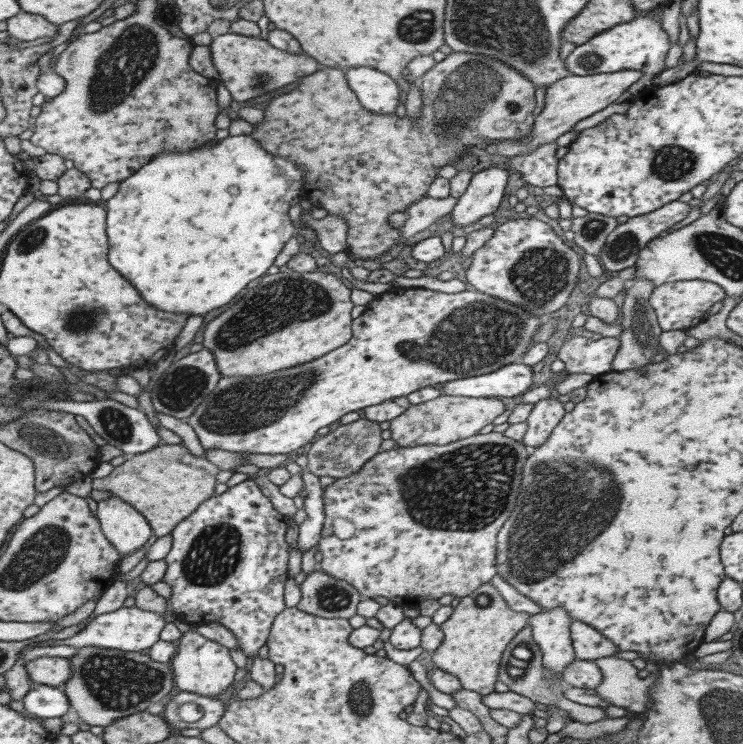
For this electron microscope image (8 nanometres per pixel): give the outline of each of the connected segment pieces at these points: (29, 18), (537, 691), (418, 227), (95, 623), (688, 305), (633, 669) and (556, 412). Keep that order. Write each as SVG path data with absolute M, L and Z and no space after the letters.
M22 11L7 20L5 24L7 25L5 32L7 32L8 37L11 40L19 40L21 42L47 38L47 36L51 38L57 34L57 26L49 24L45 18Z
M525 625L513 636L509 644L505 647L505 650L501 653L499 668L497 669L498 680L506 684L511 692L525 696L525 698L533 702L540 702L546 706L553 705L567 712L567 715L573 721L589 724L606 718L604 708L602 707L585 706L585 704L577 704L567 700L563 696L564 685L561 679L555 678L555 681L553 681L553 679L542 676L542 672L544 671L544 668L542 668L542 654L532 639L531 629L529 625Z
M452 196L445 198L423 197L421 200L408 204L404 210L406 219L400 228L400 243L406 238L425 230L427 226L439 220L441 216L449 214L455 204L456 198Z
M135 606L131 608L119 608L115 612L99 614L91 619L79 633L62 640L48 639L46 641L34 642L36 646L58 646L67 645L78 649L86 646L99 648L117 649L125 652L139 652L143 648L149 648L158 641L159 633L162 631L165 619L155 612L145 612Z
M677 280L656 286L649 295L649 306L655 313L657 324L662 331L680 330L695 327L707 317L706 310L725 296L724 290L706 280Z
M614 656L596 658L594 663L601 671L602 679L593 690L606 702L606 706L626 708L628 716L642 714L648 702L648 688L659 670L648 677L637 677L638 663Z
M552 397L536 402L525 420L526 431L521 442L534 449L541 446L564 413L562 403Z

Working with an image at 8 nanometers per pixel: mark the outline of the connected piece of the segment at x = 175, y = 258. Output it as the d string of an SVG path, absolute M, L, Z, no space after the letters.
M220 134L211 145L200 145L196 148L181 152L160 152L147 161L139 170L131 176L124 178L115 194L105 201L105 230L107 230L107 242L109 242L109 264L127 280L131 286L139 292L139 296L166 314L186 312L189 315L203 316L211 312L213 308L219 308L227 302L231 302L233 296L237 296L251 280L260 278L269 266L273 265L275 257L279 254L283 244L296 234L296 228L291 225L287 217L287 209L290 207L289 200L302 194L302 168L294 162L289 162L281 156L268 154L260 147L251 136L228 136Z

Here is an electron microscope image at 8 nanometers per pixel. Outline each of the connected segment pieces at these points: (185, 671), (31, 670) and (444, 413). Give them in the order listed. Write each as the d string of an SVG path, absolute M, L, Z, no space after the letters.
M190 625L176 642L176 652L168 662L171 667L175 686L179 691L195 693L201 696L219 696L233 682L237 667L229 656L229 649L218 642L201 636L195 625Z
M39 656L27 661L24 670L33 683L59 688L72 673L68 659L57 656Z
M439 395L433 400L409 405L399 416L390 420L390 438L397 447L407 448L420 444L449 444L477 434L483 426L503 412L503 402L496 398Z

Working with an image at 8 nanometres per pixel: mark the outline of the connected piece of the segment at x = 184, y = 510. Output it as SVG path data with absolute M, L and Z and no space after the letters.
M160 442L147 452L132 455L105 478L91 480L91 489L107 491L133 507L148 522L153 535L168 535L180 520L191 515L195 508L214 496L217 466L205 457L193 456L183 444Z

